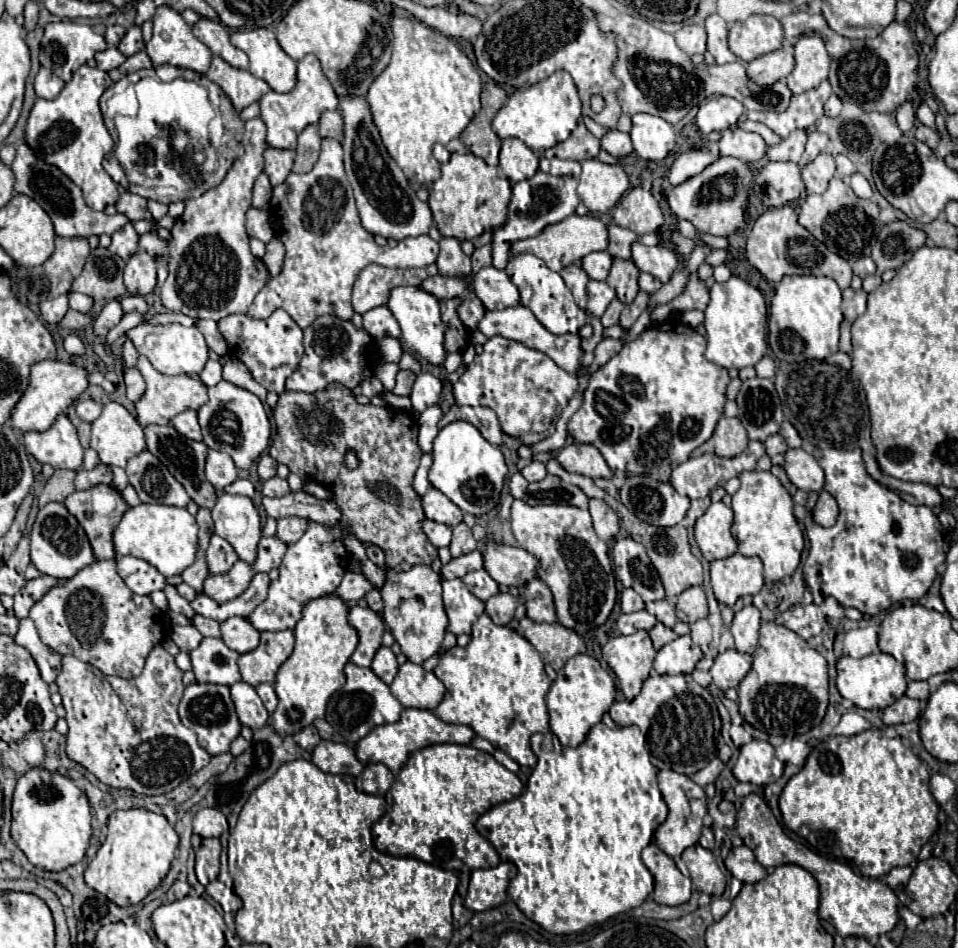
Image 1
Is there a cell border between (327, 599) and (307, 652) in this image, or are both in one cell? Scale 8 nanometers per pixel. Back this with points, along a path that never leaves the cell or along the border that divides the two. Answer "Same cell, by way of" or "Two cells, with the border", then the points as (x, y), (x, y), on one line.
Same cell, by way of (309, 618), (313, 651)

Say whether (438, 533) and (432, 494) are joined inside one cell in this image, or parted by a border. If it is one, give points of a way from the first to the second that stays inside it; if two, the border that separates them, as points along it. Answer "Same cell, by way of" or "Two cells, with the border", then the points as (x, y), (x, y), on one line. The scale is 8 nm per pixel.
Two cells, with the border (425, 519), (433, 520), (434, 522), (439, 522), (442, 524), (447, 524), (452, 528)

